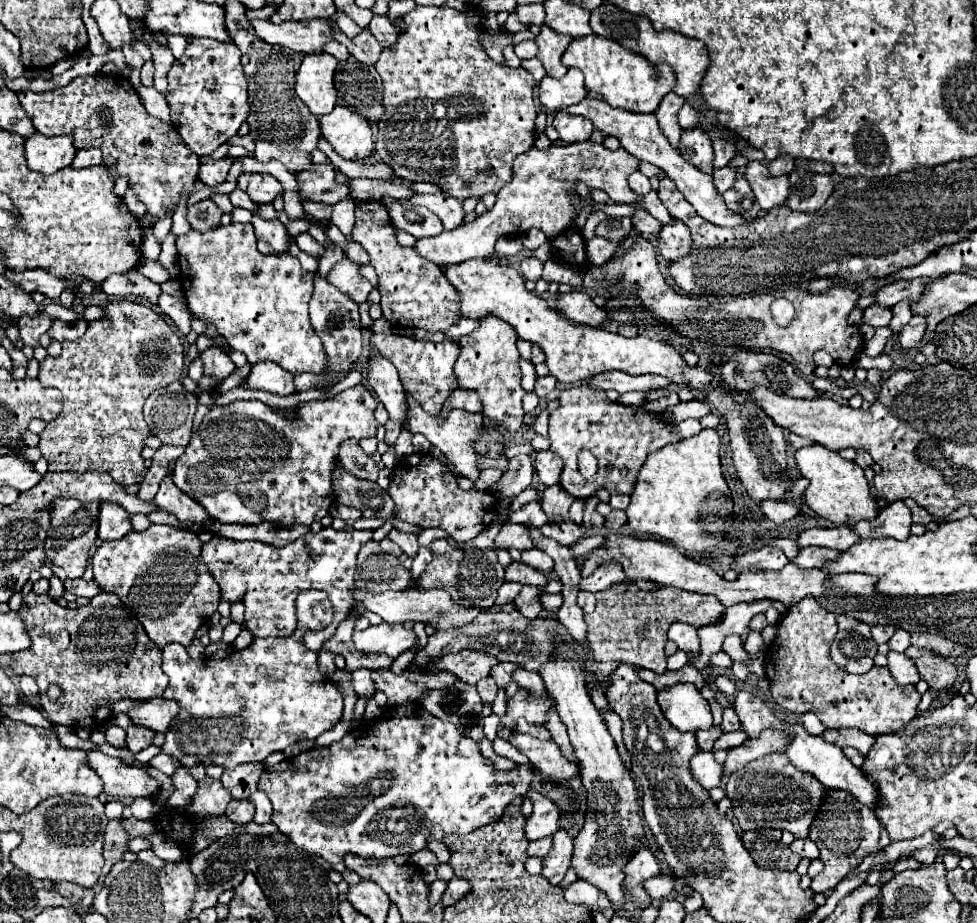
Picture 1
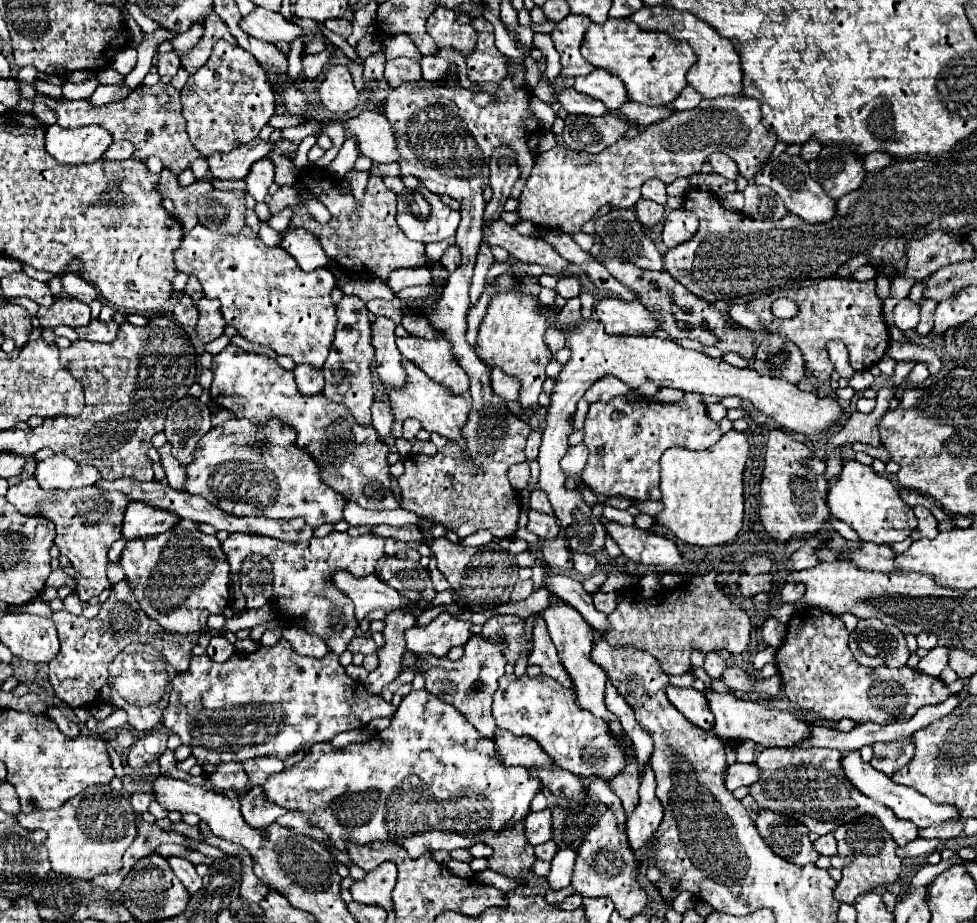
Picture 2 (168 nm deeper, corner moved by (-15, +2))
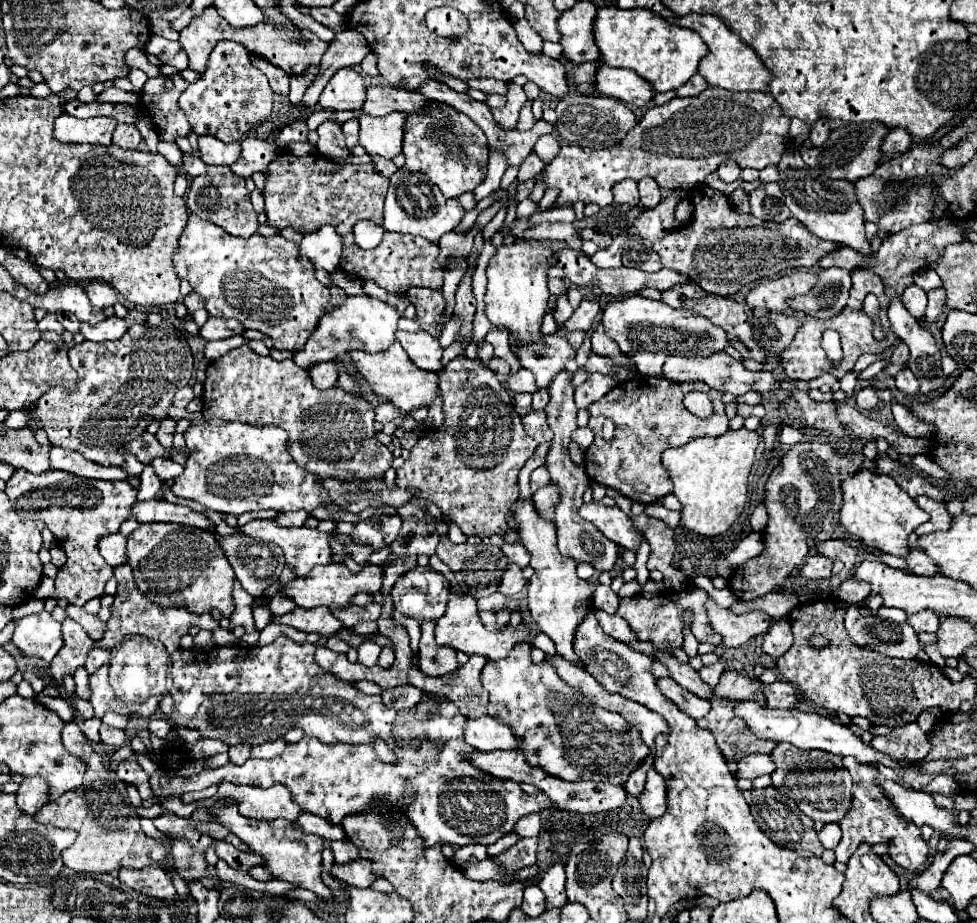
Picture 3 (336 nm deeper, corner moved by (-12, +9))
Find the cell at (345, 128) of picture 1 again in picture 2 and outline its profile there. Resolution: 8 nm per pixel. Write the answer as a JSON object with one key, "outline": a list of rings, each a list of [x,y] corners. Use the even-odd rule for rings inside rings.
{"outline":[[[361,112],[357,118],[347,122],[347,130],[357,138],[361,154],[371,158],[375,164],[399,160],[395,132],[383,114]]]}

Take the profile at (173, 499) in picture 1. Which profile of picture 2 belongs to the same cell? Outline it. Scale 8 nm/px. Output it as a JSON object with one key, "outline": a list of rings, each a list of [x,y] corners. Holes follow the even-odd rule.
{"outline":[[[167,442],[165,446],[159,448],[159,454],[161,454],[161,466],[167,474],[167,480],[169,480],[169,486],[171,488],[177,488],[177,490],[183,490],[183,484],[185,484],[185,468],[179,464],[179,460],[175,460],[171,456],[171,444]]]}

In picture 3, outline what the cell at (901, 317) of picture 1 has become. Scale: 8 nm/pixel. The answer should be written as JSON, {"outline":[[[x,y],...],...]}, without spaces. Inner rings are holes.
{"outline":[[[934,289],[928,293],[928,309],[924,315],[924,323],[926,325],[936,323],[942,311],[944,311],[944,289]]]}

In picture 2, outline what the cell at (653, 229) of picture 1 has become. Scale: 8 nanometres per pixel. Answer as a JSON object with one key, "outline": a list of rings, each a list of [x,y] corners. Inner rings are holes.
{"outline":[[[641,198],[635,206],[633,206],[639,222],[643,226],[657,226],[657,224],[663,224],[663,218],[665,218],[665,206],[661,204],[655,204],[651,200],[645,200]]]}

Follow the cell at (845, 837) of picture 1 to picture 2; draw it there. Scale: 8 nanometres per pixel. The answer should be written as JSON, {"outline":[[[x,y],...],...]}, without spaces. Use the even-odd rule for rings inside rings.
{"outline":[[[859,818],[855,822],[843,824],[835,830],[835,838],[839,842],[839,856],[853,856],[853,862],[847,868],[843,868],[843,878],[833,892],[835,900],[845,902],[845,904],[855,904],[855,900],[861,894],[867,894],[877,886],[887,888],[899,878],[901,858],[895,854],[897,844],[895,844],[895,840],[889,838],[889,834],[879,824],[879,820]]]}

